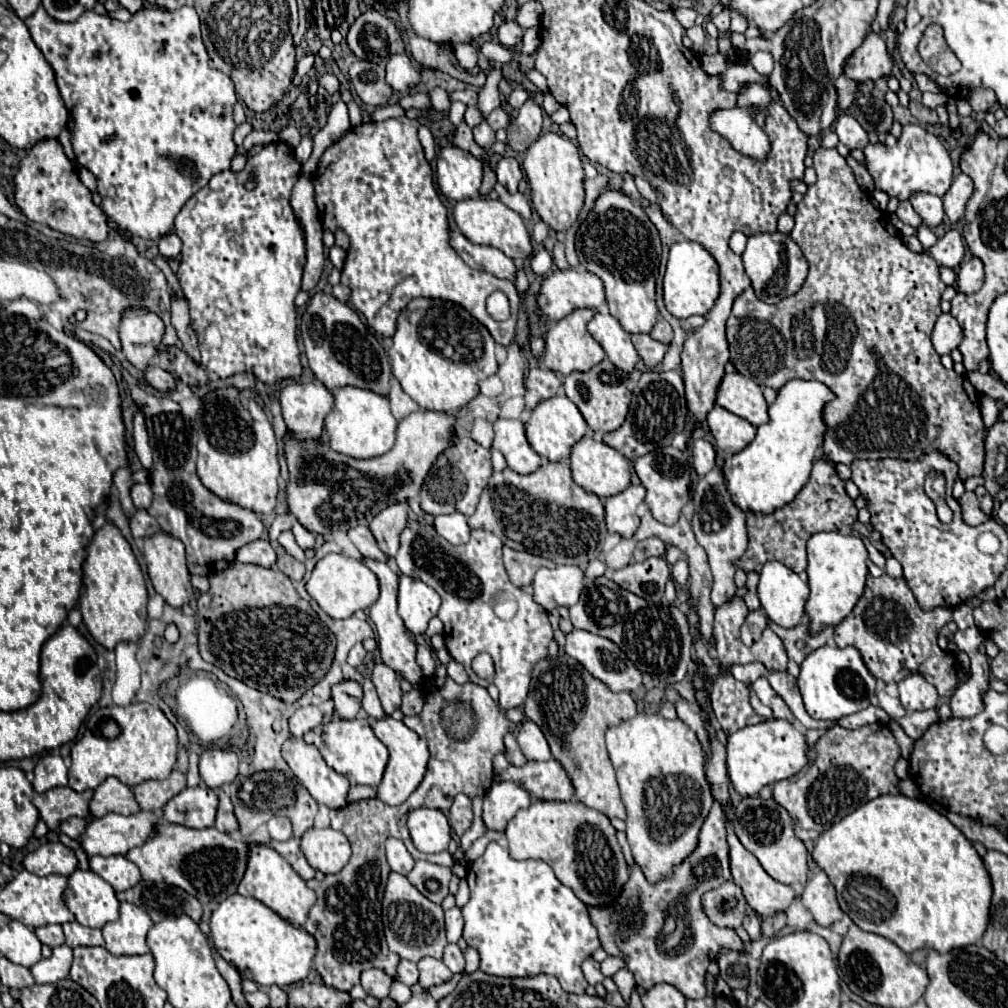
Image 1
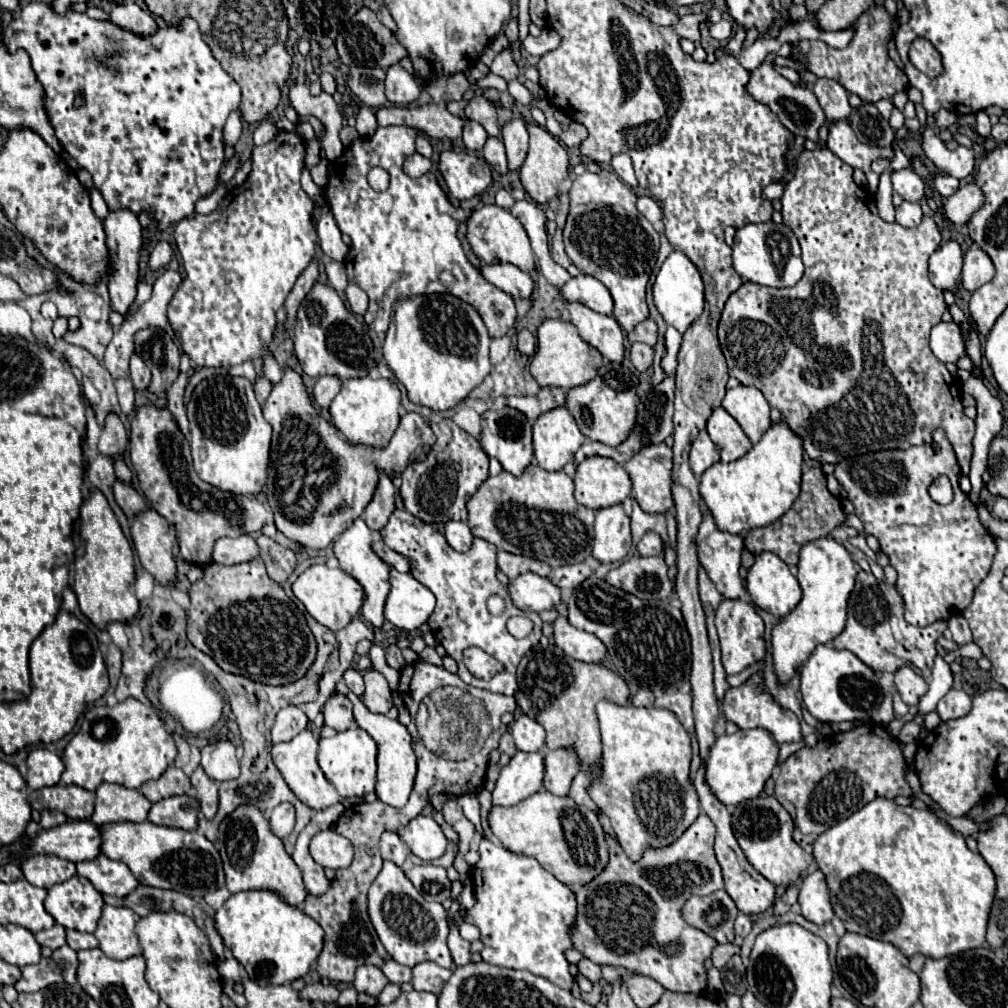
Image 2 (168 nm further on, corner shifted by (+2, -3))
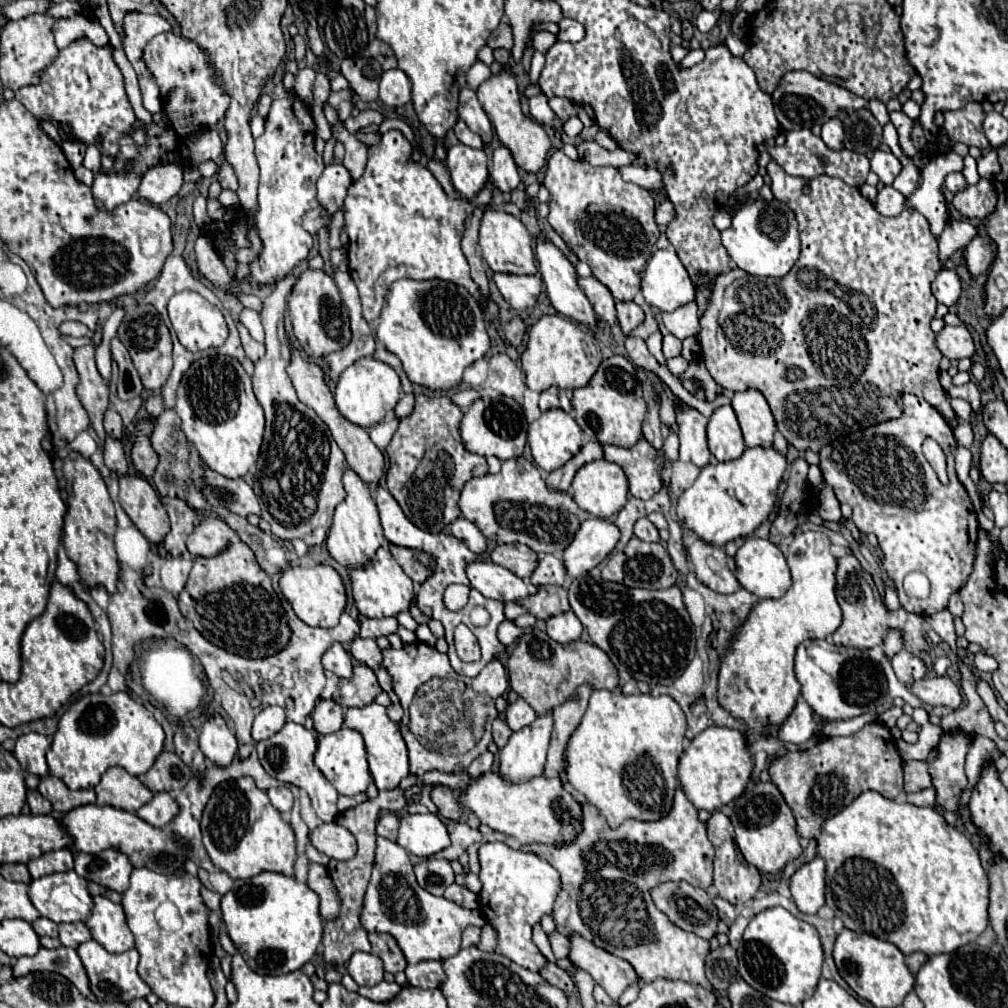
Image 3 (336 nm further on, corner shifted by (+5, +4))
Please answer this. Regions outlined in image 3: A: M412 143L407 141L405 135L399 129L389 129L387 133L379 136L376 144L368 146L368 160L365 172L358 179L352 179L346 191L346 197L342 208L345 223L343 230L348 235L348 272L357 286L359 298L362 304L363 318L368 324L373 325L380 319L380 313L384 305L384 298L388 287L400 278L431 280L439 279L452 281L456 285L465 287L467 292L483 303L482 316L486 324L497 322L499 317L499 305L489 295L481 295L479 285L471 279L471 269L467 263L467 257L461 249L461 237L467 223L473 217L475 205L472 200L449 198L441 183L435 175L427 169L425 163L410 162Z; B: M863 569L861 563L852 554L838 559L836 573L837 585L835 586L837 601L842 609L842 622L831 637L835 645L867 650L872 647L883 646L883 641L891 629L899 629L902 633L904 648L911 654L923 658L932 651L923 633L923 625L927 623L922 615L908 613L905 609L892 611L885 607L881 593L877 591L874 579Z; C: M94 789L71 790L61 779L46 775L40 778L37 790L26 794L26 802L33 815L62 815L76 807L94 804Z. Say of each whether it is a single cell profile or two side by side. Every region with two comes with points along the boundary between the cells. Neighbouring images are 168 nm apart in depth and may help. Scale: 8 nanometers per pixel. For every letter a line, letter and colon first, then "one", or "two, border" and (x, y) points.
A: one
B: one
C: two, border (37, 789), (50, 803), (55, 813)

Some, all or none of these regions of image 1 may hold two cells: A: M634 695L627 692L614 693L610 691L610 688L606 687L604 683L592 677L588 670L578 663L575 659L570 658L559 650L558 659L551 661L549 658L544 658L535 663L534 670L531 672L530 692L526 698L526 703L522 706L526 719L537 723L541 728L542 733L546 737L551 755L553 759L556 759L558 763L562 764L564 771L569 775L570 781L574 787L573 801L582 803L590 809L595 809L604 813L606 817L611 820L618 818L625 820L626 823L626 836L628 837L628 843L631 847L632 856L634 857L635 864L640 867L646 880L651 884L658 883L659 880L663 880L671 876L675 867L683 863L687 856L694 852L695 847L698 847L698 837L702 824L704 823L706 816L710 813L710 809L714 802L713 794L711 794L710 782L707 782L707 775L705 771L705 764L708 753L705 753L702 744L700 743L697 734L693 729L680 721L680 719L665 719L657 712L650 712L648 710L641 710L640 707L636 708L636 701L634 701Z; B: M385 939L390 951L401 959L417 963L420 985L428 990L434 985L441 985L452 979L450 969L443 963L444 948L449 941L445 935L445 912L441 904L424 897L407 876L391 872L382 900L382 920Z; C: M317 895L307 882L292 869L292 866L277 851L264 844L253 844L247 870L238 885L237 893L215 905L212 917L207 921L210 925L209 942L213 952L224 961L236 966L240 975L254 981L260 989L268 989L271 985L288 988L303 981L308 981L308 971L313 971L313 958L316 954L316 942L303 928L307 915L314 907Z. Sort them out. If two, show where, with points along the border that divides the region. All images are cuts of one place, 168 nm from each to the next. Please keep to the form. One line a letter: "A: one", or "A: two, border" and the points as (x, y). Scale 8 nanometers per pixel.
A: two, border (640, 709), (629, 719), (609, 727), (604, 735), (626, 813), (625, 820)
B: two, border (440, 960), (426, 955), (417, 964)
C: two, border (237, 893), (263, 902), (294, 926), (302, 927)

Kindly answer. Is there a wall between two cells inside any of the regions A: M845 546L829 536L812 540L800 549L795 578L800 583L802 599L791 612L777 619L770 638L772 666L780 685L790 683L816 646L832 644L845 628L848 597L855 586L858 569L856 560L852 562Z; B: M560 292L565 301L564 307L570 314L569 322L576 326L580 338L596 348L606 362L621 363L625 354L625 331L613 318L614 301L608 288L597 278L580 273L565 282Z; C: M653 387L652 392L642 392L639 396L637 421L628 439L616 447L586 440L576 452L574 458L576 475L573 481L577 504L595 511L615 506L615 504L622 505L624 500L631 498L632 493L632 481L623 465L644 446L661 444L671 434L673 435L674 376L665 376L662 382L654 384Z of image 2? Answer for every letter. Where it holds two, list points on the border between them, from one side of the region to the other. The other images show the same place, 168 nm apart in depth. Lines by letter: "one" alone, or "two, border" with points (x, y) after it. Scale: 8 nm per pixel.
A: one
B: two, border (565, 301), (579, 301), (599, 313), (612, 316)
C: two, border (622, 465), (611, 457), (591, 455), (585, 457), (576, 466)

